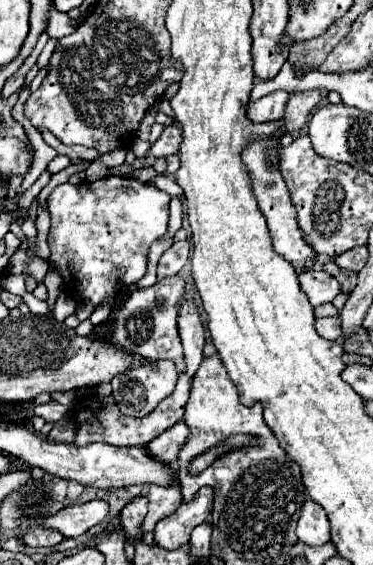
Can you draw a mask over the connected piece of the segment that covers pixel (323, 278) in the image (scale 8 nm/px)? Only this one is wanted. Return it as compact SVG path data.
M302 270L298 274L298 282L314 308L332 302L332 298L340 294L340 284L324 270Z

